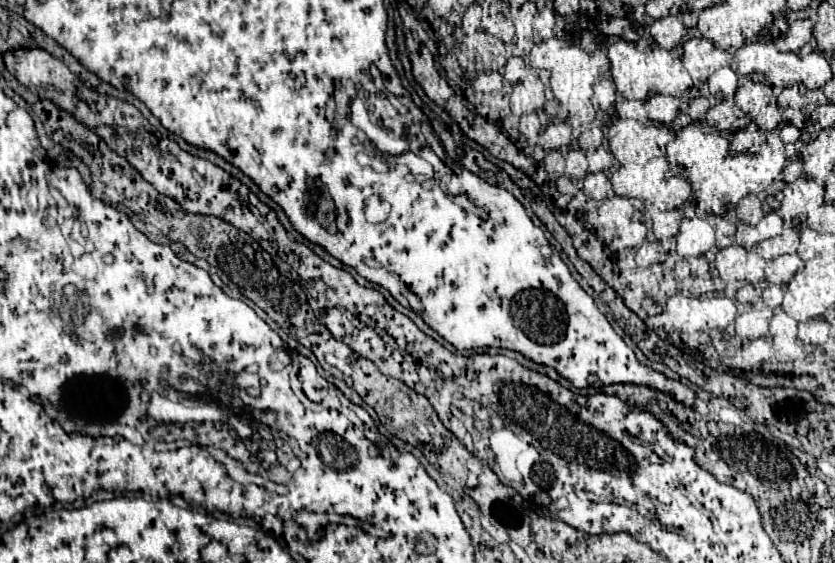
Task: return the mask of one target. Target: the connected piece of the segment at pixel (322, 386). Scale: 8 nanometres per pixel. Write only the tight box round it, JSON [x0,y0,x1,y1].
[299,357,332,403]

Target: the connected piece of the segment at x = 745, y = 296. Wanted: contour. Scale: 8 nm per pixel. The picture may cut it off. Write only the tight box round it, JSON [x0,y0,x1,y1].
[736,285,759,305]

